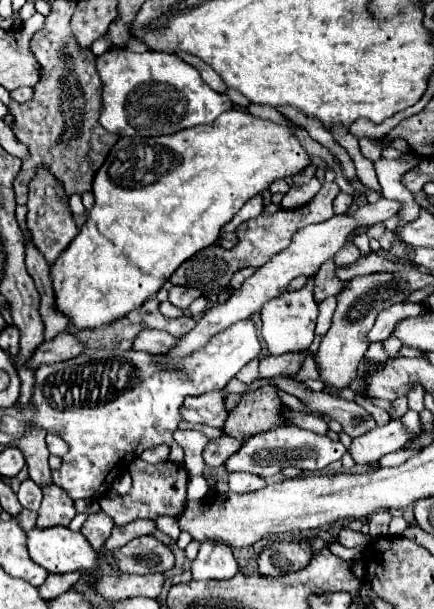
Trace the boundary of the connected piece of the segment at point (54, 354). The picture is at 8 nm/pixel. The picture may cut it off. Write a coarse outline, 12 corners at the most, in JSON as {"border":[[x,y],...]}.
{"border":[[65,330],[43,342],[27,362],[39,368],[75,358],[85,344]]}

